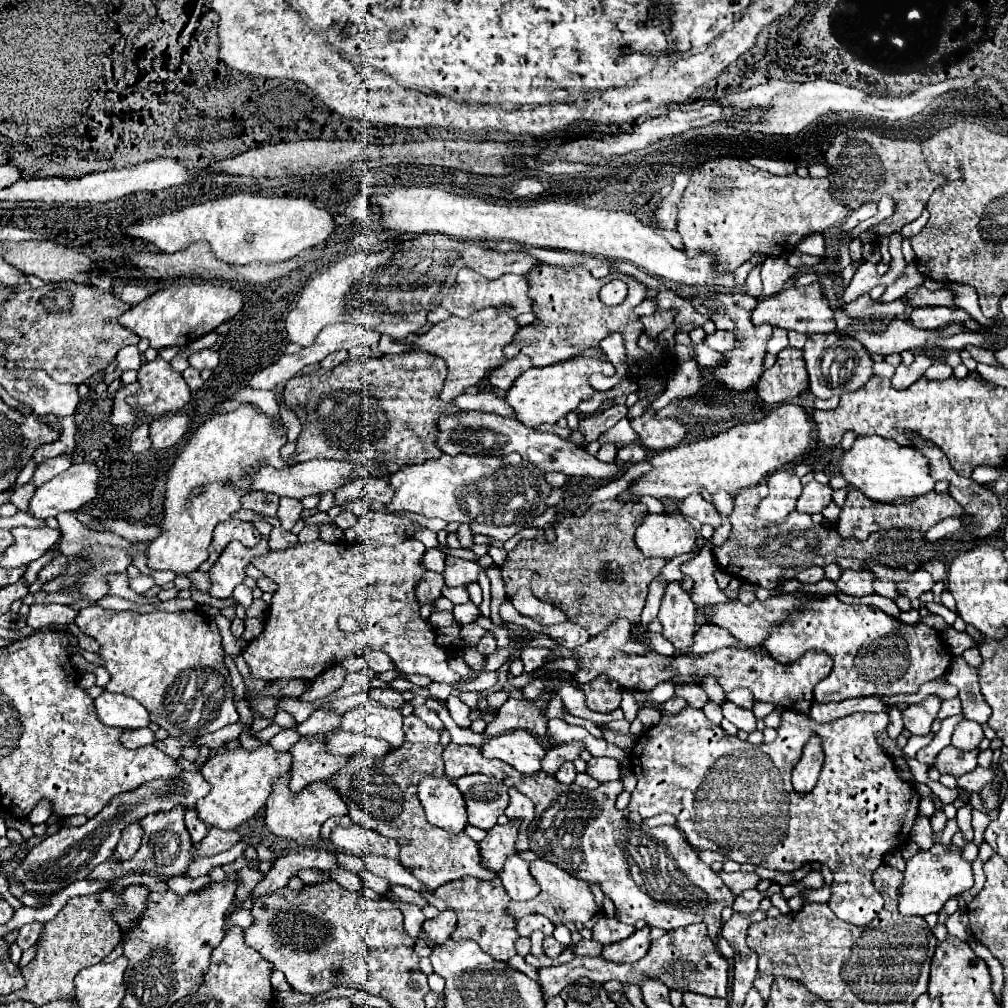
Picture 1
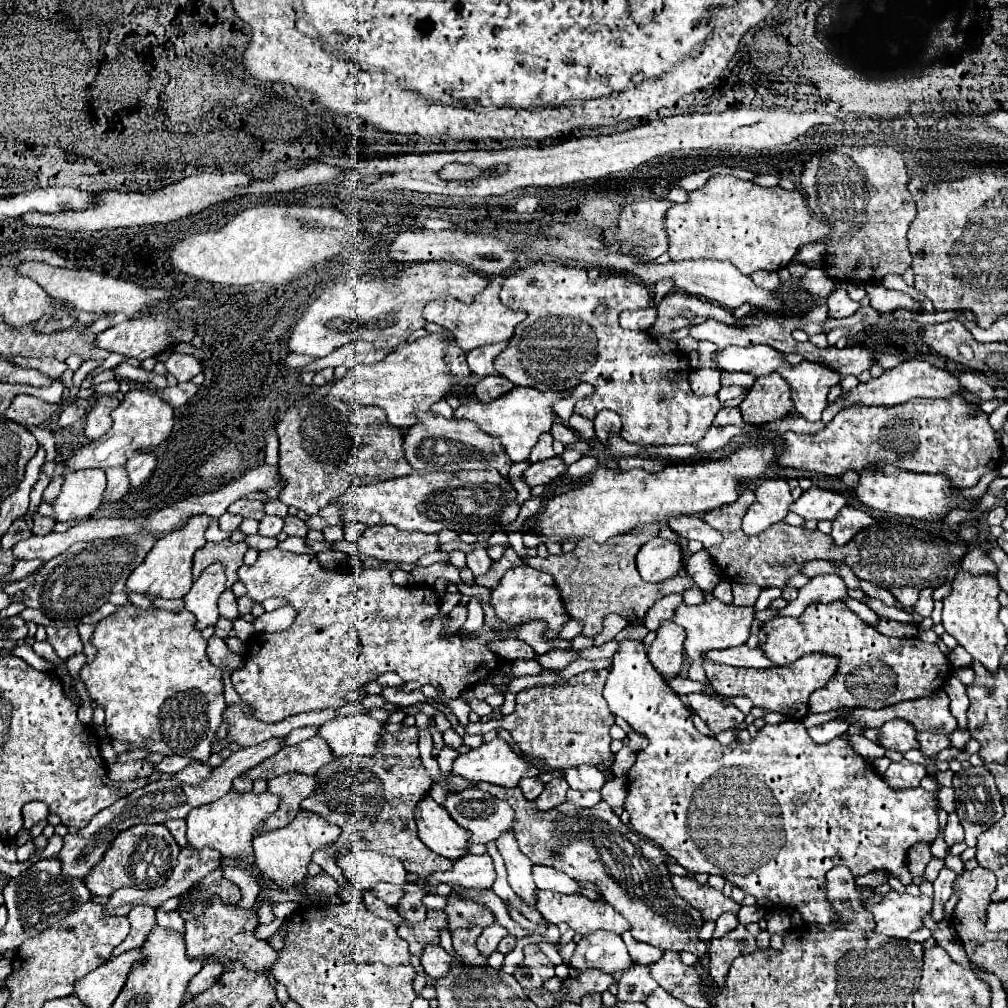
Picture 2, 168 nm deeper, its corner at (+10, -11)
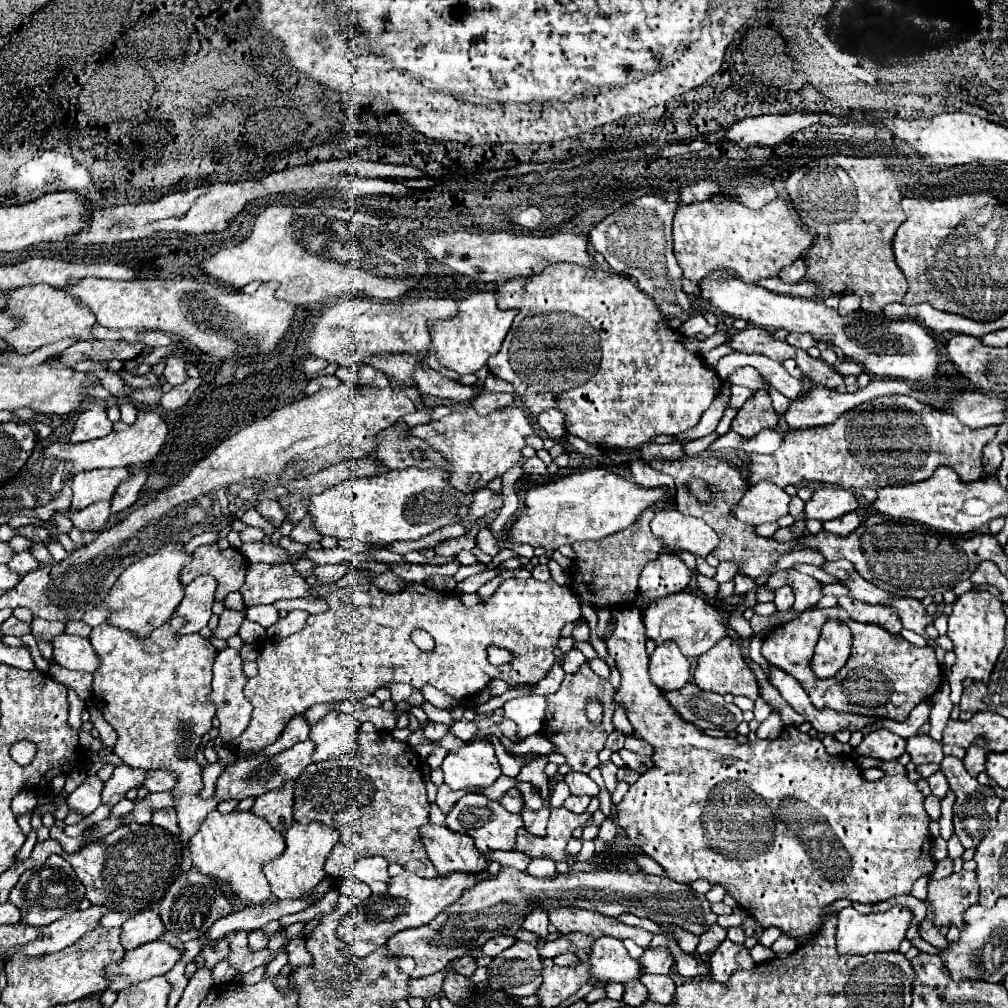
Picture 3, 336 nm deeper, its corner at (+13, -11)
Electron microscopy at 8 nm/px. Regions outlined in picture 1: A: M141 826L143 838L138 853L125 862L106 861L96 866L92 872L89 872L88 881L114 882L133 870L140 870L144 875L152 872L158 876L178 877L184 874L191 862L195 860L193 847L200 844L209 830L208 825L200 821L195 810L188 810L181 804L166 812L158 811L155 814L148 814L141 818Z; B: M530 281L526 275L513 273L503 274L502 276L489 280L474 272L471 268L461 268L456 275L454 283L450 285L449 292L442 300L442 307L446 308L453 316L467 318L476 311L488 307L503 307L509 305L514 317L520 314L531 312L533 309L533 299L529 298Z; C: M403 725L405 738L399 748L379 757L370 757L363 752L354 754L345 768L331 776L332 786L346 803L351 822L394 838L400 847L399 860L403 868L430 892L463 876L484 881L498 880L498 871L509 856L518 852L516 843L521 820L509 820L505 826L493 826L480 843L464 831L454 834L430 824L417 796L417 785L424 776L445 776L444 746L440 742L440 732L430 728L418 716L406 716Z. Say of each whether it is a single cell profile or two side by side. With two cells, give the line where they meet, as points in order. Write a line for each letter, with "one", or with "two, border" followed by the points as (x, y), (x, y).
A: two, border (186, 808), (183, 821), (193, 846)
B: one
C: two, border (479, 843), (480, 853), (484, 862), (491, 869), (497, 871)

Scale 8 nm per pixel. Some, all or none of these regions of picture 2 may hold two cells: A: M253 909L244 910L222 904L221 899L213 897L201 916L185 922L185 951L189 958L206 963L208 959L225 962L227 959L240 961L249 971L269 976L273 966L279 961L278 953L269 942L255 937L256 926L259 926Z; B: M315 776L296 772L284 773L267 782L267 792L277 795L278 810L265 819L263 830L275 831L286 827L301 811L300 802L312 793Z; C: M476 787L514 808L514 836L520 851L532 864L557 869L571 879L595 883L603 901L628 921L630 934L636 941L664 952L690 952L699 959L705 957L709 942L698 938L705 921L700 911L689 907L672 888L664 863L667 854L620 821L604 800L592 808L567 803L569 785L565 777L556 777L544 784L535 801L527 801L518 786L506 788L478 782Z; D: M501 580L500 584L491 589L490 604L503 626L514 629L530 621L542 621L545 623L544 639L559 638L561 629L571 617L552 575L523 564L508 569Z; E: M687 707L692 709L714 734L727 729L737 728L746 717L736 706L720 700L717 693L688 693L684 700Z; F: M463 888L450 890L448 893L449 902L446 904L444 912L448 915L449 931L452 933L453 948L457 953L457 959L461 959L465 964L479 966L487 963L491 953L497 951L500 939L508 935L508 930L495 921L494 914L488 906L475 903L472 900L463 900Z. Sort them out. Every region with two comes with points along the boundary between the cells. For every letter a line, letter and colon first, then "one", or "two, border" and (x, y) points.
A: one
B: one
C: two, border (534, 801), (534, 805), (543, 811), (550, 810), (565, 802)
D: one
E: one
F: two, border (495, 921), (489, 924), (475, 940), (476, 949), (485, 958)

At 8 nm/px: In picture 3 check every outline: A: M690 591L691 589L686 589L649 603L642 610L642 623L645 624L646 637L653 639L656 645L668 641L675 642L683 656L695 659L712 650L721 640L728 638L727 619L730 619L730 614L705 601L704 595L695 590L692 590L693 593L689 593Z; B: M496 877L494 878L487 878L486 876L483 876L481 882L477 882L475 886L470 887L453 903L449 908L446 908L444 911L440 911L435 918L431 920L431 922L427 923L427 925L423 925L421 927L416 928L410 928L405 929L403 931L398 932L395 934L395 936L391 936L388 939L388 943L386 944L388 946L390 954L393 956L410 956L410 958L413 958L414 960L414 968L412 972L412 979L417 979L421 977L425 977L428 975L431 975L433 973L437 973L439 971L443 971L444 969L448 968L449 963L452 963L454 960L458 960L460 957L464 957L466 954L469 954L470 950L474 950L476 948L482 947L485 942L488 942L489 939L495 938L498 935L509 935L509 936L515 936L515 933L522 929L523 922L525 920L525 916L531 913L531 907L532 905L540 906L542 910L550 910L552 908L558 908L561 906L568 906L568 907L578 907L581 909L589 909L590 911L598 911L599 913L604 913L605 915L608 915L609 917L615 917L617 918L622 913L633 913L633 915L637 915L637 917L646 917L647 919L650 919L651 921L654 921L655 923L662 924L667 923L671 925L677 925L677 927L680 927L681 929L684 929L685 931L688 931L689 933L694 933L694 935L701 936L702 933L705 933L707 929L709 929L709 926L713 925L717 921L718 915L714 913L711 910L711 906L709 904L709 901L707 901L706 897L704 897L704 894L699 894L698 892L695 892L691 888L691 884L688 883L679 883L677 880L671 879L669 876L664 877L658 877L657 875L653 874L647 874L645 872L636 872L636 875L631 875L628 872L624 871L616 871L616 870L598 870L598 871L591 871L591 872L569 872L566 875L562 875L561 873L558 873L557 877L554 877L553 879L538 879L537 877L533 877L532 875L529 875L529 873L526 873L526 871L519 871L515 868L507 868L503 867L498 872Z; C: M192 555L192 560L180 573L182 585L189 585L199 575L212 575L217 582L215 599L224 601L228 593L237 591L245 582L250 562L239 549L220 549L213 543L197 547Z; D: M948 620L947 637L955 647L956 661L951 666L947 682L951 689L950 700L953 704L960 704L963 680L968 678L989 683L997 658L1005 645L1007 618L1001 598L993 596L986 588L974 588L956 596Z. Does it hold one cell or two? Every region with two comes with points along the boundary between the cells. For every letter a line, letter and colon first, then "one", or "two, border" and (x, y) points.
A: one
B: one
C: one
D: one

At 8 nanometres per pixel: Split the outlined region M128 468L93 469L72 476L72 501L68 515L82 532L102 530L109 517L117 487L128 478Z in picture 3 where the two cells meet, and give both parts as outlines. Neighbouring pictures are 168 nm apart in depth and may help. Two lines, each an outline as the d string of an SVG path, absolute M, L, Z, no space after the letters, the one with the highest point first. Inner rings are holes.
M128 468L93 469L72 476L72 501L68 515L100 500L112 500L117 487L128 478Z
M100 500L92 503L89 507L76 511L69 515L73 526L82 532L96 532L102 530L109 517L112 515L110 510L111 500Z

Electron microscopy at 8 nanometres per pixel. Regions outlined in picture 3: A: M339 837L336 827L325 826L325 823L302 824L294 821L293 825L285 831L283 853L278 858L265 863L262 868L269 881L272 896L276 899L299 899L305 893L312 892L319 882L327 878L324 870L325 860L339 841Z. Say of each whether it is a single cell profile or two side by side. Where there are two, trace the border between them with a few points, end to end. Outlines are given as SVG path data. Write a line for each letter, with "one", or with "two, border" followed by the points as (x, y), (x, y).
A: one

